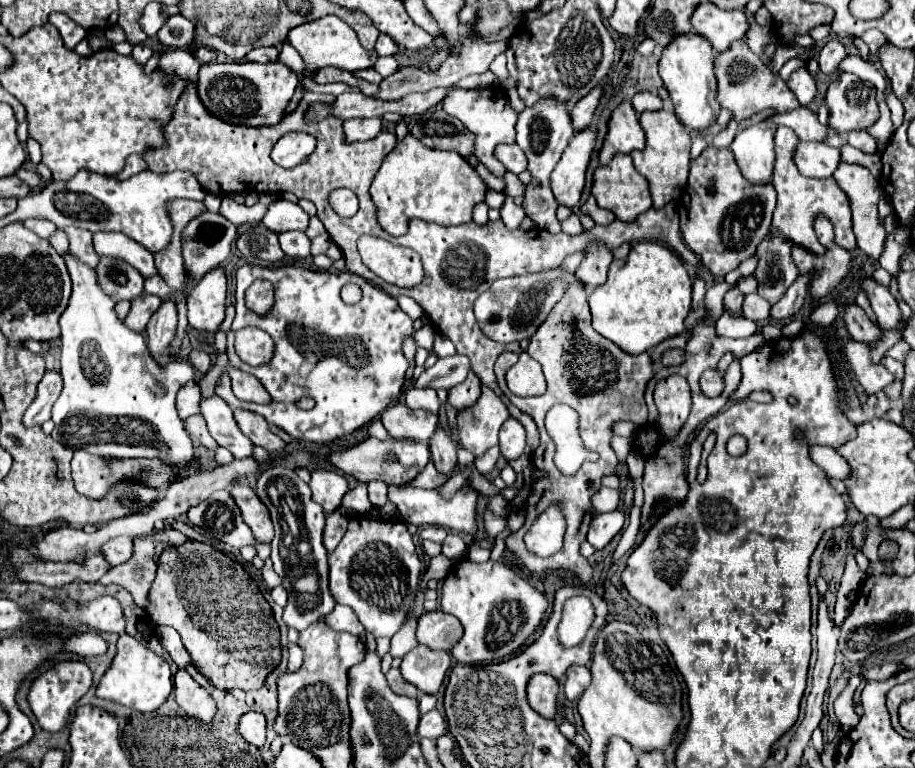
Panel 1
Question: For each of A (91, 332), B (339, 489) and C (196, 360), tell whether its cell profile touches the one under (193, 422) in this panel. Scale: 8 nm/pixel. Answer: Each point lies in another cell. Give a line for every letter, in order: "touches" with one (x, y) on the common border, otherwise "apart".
A: touches (189, 433)
B: apart
C: apart

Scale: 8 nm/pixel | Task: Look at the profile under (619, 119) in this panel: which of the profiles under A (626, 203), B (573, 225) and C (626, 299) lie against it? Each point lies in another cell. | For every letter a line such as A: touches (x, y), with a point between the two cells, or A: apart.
A: touches (613, 156)
B: apart
C: apart

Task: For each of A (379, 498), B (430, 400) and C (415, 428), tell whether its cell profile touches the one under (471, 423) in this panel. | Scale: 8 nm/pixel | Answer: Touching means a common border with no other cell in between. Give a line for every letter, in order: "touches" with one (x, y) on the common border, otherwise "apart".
A: apart
B: apart
C: apart

